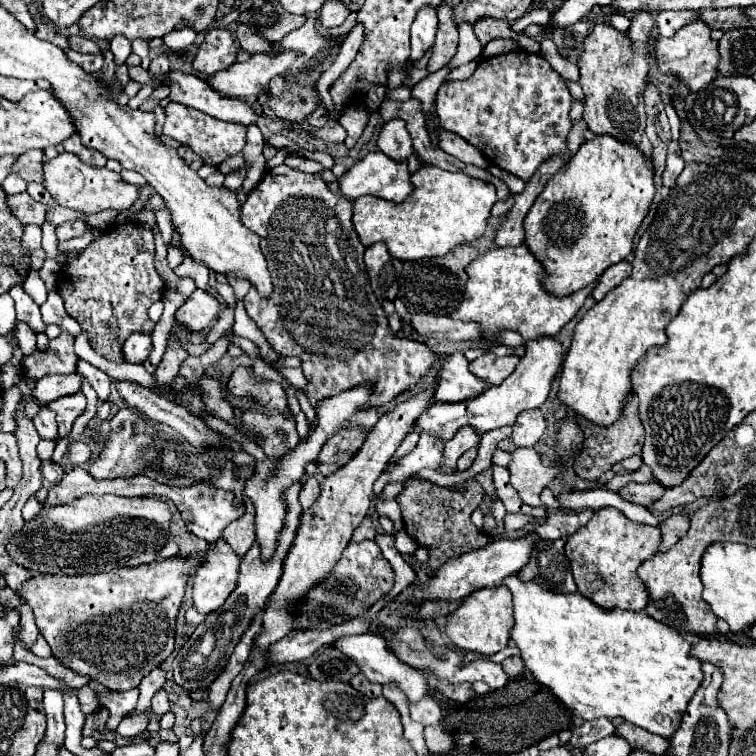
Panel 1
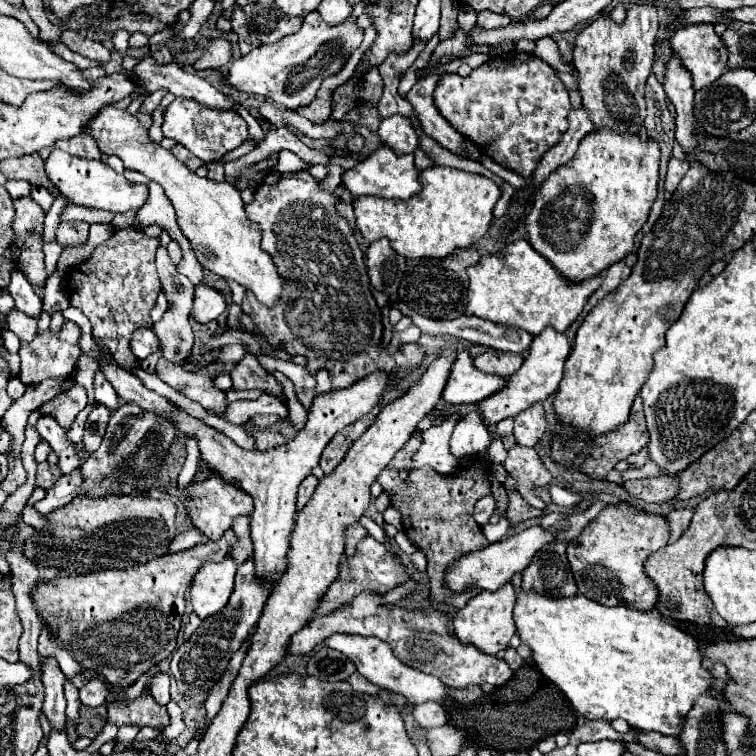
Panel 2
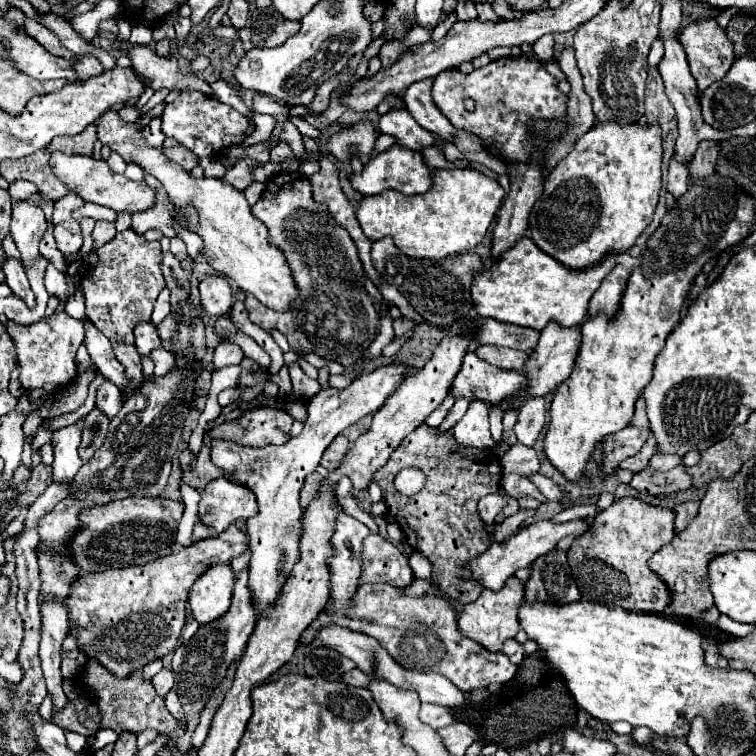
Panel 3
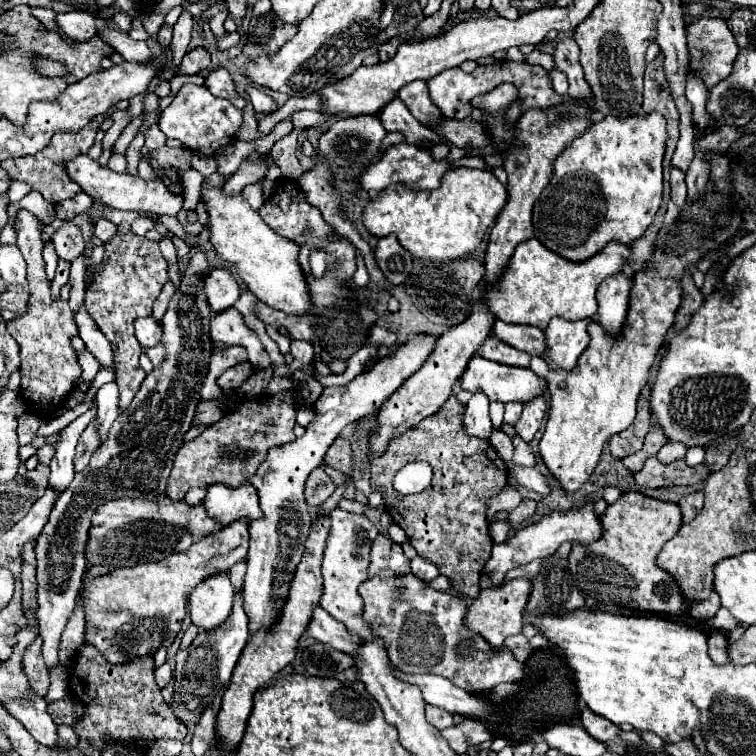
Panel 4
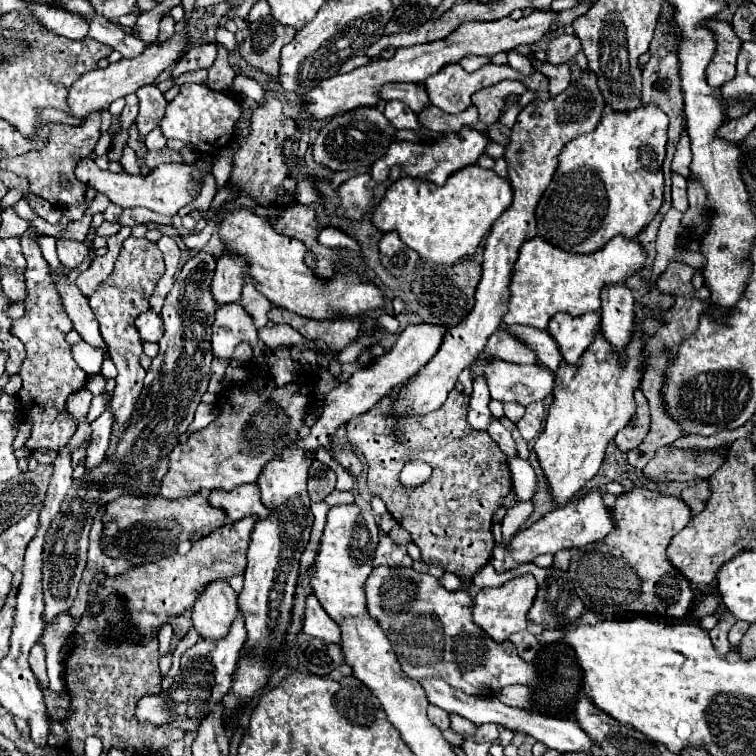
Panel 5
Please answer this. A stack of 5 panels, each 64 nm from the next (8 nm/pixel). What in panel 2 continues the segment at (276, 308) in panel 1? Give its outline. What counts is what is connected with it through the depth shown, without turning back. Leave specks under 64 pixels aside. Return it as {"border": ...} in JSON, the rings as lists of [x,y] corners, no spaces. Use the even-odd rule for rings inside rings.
{"border":[[[270,172],[262,180],[254,196],[254,202],[246,204],[246,214],[252,222],[260,224],[264,232],[262,248],[274,256],[274,262],[278,266],[278,272],[284,276],[286,286],[278,306],[268,308],[260,304],[254,294],[246,294],[242,310],[252,318],[252,322],[268,338],[270,344],[274,344],[276,348],[284,344],[286,346],[284,350],[290,352],[292,356],[304,354],[308,358],[306,364],[308,372],[314,376],[320,368],[326,368],[332,374],[332,390],[340,390],[376,370],[392,372],[394,376],[404,376],[404,372],[416,368],[416,364],[422,362],[424,350],[418,344],[404,344],[396,354],[388,354],[386,350],[378,348],[382,338],[382,318],[380,308],[376,306],[374,296],[370,292],[364,254],[354,238],[352,228],[342,216],[338,216],[334,204],[336,196],[320,190],[318,180],[312,178],[308,172],[294,174]],[[460,350],[444,388],[444,400],[450,404],[476,404],[496,394],[496,390],[502,390],[506,382],[508,378],[498,378],[498,374],[484,374],[482,370],[476,370],[474,358],[468,350]]]}

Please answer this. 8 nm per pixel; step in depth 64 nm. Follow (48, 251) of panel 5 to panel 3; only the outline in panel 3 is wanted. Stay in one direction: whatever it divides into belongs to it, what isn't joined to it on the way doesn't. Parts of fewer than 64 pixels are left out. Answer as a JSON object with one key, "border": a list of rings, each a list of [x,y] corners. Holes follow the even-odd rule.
{"border":[[[48,260],[48,266],[46,266],[46,276],[44,276],[44,280],[46,280],[46,290],[48,290],[48,294],[56,294],[56,296],[60,296],[60,300],[68,296],[66,276],[54,268],[52,260]]]}

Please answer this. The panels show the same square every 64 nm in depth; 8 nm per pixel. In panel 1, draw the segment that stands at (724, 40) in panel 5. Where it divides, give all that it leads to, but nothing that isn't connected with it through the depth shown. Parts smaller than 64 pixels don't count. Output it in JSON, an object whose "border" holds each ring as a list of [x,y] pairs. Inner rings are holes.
{"border":[[[700,20],[682,26],[672,38],[658,36],[658,40],[654,40],[654,48],[656,48],[660,72],[670,72],[672,76],[678,76],[680,80],[686,82],[686,86],[692,92],[706,88],[718,76],[718,62],[720,62],[718,42],[712,40],[710,32],[712,32],[710,26]]]}

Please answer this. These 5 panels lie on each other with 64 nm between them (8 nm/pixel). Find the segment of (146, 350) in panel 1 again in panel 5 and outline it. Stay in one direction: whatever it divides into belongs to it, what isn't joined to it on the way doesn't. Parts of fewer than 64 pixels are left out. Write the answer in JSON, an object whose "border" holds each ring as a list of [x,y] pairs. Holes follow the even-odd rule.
{"border":[[[148,310],[136,318],[136,328],[140,332],[140,338],[146,342],[158,342],[164,336],[164,324],[160,314],[154,310]]]}

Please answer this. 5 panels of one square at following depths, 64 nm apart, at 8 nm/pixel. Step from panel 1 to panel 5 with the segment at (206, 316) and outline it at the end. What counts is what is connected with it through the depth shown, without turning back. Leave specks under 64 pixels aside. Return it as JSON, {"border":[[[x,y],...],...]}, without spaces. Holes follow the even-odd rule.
{"border":[[[224,252],[218,258],[216,274],[212,280],[212,296],[218,304],[238,302],[242,294],[242,286],[246,280],[248,262],[244,258],[236,258],[236,254]]]}

